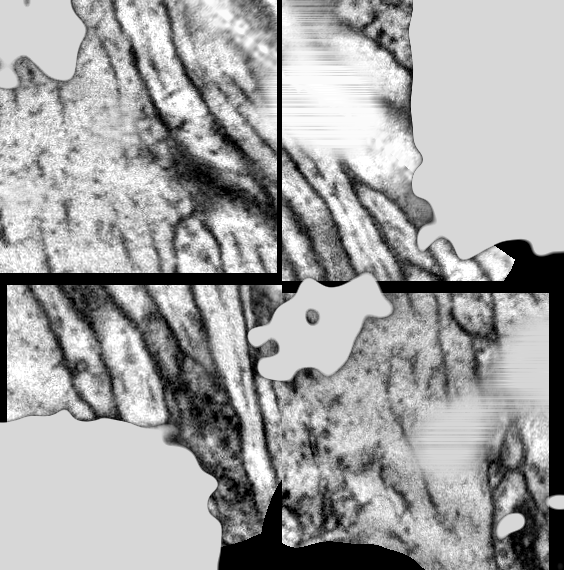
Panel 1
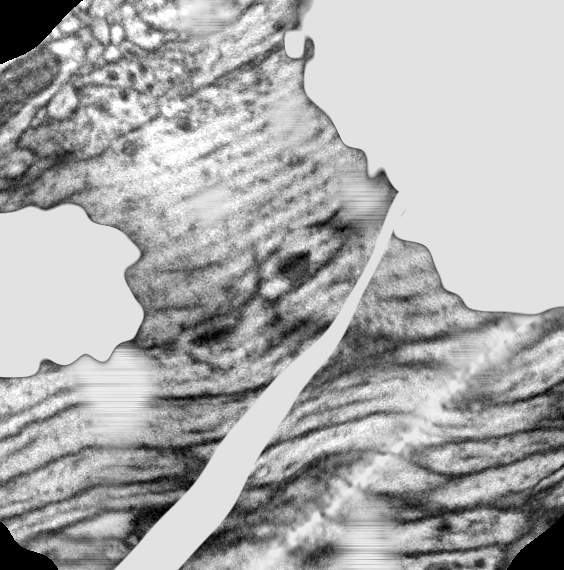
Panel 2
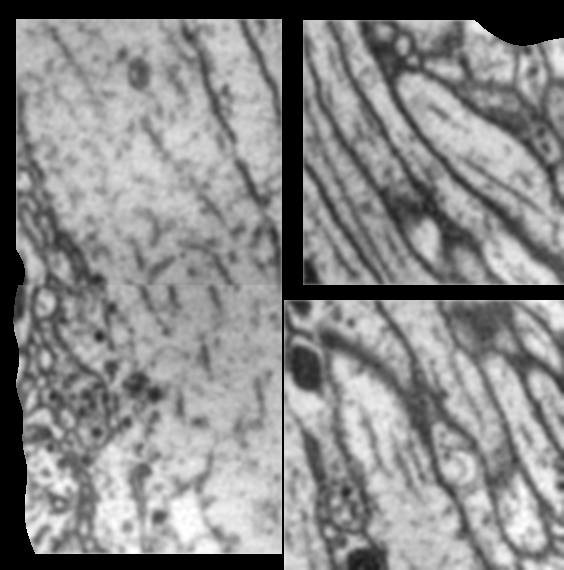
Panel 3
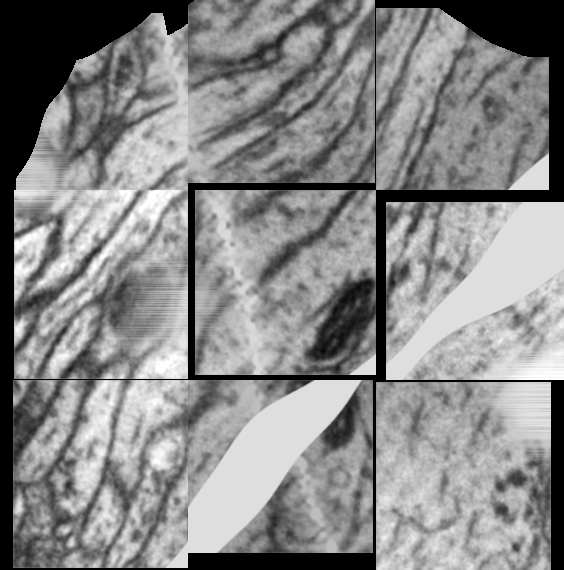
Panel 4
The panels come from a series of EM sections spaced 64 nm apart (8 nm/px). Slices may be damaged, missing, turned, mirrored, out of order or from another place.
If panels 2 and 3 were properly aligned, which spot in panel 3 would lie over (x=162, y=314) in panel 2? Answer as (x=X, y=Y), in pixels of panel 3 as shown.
(x=261, y=261)

